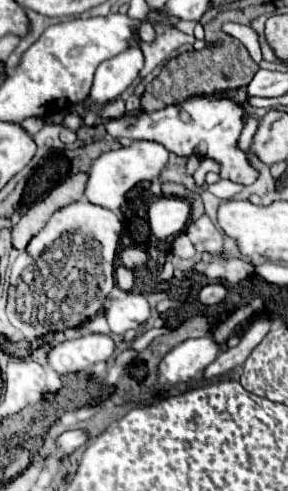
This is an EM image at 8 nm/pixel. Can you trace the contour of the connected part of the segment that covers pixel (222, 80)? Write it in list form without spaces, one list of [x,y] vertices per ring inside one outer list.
[[[214,18],[204,26],[204,40],[206,46],[202,50],[190,50],[186,54],[180,54],[172,58],[160,72],[158,78],[154,78],[142,96],[142,110],[162,110],[170,104],[180,104],[192,96],[210,96],[220,90],[240,88],[248,84],[248,78],[258,70],[258,66],[250,66],[250,54],[248,50],[232,36],[222,32],[222,18]]]

